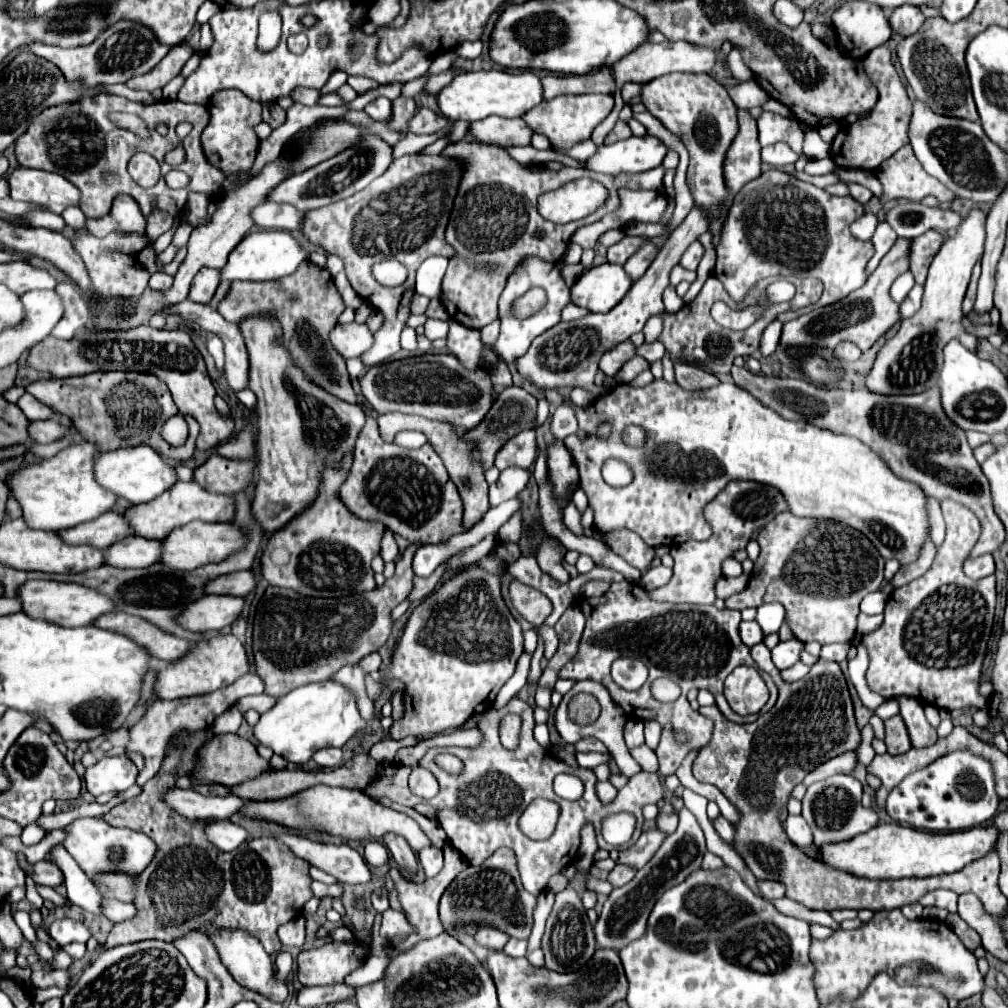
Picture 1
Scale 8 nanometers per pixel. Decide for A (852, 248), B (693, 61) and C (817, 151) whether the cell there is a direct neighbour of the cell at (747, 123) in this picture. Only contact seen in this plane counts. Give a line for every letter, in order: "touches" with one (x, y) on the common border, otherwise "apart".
A: touches (739, 190)
B: apart
C: apart

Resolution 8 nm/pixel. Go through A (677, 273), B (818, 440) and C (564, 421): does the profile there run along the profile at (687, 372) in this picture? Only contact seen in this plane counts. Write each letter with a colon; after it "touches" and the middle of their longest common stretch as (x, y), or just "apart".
A: apart
B: touches (695, 390)
C: apart

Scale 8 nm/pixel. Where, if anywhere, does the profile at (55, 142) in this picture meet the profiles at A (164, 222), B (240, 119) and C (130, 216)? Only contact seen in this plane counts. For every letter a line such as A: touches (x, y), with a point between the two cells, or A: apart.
A: touches (164, 212)
B: touches (205, 153)
C: touches (112, 202)

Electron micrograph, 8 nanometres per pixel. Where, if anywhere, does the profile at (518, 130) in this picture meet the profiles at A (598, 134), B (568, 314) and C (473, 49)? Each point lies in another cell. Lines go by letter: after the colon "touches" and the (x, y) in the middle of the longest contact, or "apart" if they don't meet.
A: apart
B: apart
C: apart

